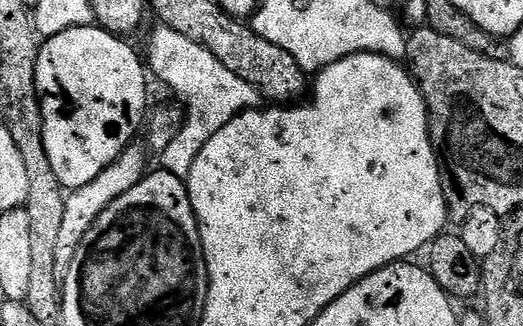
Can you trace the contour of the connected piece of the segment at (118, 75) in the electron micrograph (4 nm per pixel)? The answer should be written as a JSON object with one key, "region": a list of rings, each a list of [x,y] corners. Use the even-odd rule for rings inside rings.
{"region":[[[99,26],[62,30],[41,43],[36,67],[36,89],[40,95],[44,145],[46,154],[50,154],[50,166],[54,166],[54,174],[58,174],[58,182],[65,190],[94,182],[94,178],[98,178],[98,174],[102,174],[102,170],[113,164],[137,139],[136,131],[145,127],[150,112],[150,76],[141,53],[139,56],[128,43],[127,39]]]}

